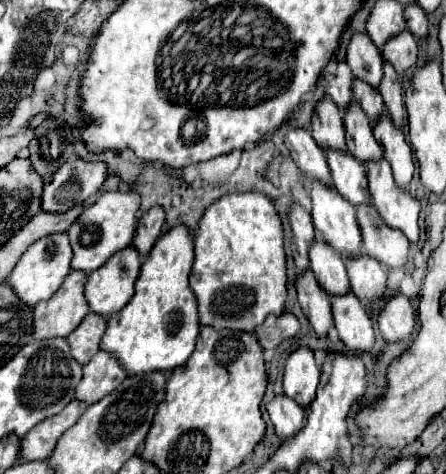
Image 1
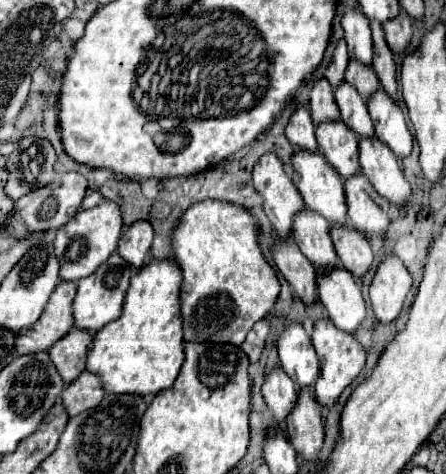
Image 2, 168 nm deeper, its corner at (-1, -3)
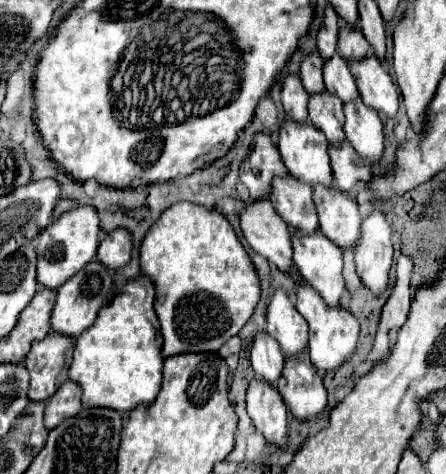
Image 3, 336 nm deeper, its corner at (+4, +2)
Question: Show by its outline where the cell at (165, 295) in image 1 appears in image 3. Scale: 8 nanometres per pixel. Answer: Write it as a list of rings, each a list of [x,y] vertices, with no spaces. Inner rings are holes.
[[[138,276],[122,286],[122,290],[102,308],[100,320],[82,332],[76,340],[74,360],[68,378],[82,386],[84,406],[106,406],[116,410],[132,410],[138,404],[152,404],[162,386],[162,332],[154,312],[156,286],[148,276]]]

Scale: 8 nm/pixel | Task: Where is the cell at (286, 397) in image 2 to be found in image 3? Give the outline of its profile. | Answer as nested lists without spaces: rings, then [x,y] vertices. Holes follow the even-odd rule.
[[[258,334],[252,346],[252,370],[256,378],[276,386],[278,378],[282,376],[282,368],[284,368],[284,354],[280,352],[276,340],[272,340],[272,336],[268,334]]]

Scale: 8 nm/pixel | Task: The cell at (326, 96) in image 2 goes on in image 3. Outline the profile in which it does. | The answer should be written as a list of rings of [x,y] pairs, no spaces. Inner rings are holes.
[[[312,52],[304,58],[302,66],[300,66],[300,78],[302,78],[302,84],[304,84],[304,90],[314,96],[314,94],[320,94],[324,92],[324,80],[322,80],[322,66],[324,66],[324,60],[320,58],[318,52]]]

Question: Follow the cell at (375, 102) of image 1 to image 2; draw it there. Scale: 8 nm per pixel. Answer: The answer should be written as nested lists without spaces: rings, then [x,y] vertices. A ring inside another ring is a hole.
[[[357,59],[349,61],[349,67],[345,71],[345,81],[349,85],[353,85],[363,99],[369,99],[369,95],[375,93],[377,87],[379,87],[375,71],[367,65],[361,65]]]

